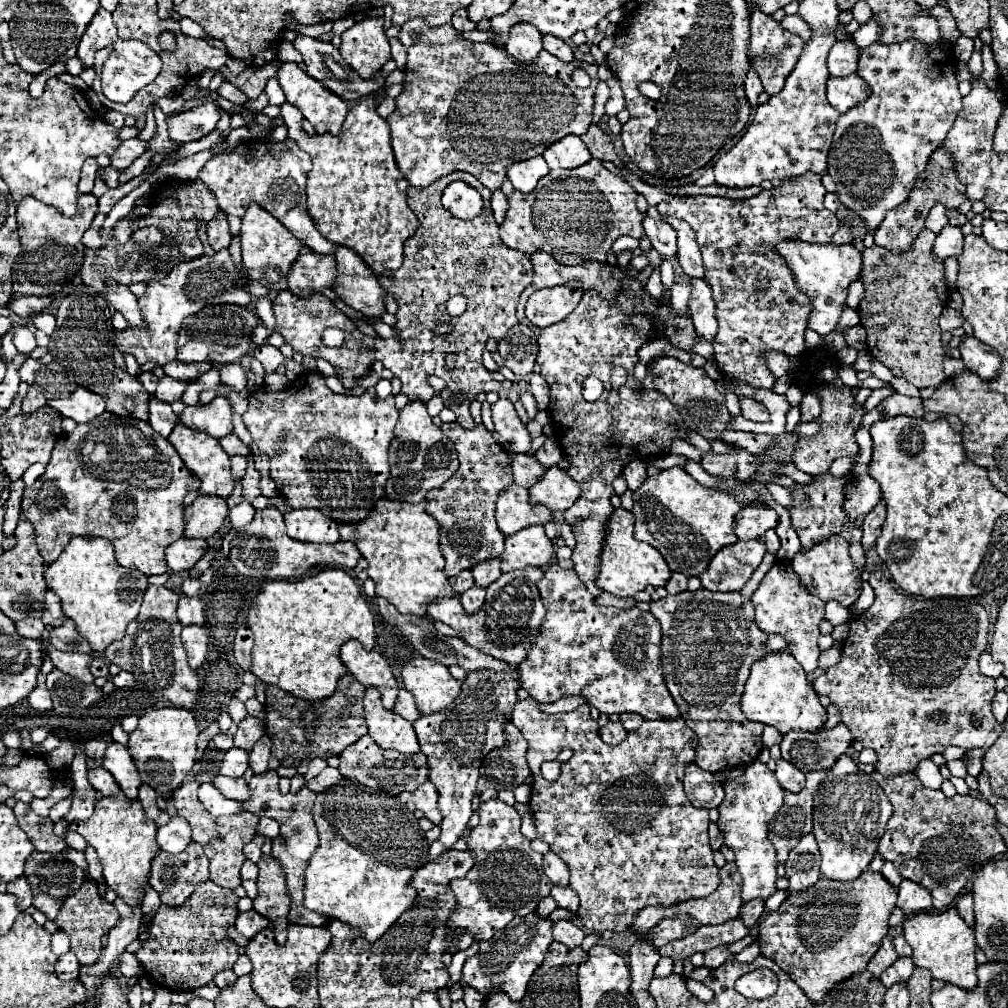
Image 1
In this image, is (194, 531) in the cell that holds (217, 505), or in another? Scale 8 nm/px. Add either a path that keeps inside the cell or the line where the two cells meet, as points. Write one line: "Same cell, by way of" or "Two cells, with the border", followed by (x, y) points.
Same cell, by way of (203, 517)

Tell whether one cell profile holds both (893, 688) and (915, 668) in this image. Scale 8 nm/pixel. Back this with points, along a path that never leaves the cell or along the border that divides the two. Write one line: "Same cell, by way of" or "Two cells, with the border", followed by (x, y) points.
Same cell, by way of (904, 675)

